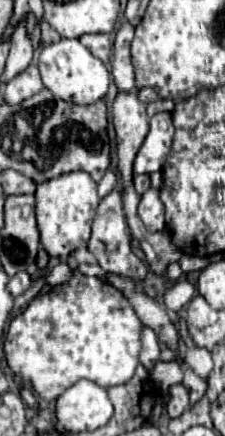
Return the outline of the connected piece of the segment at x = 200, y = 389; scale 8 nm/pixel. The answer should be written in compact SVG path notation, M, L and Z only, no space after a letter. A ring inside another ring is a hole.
M186 370L184 373L183 385L189 391L190 405L198 403L204 397L207 390L207 381L200 379L193 371Z

